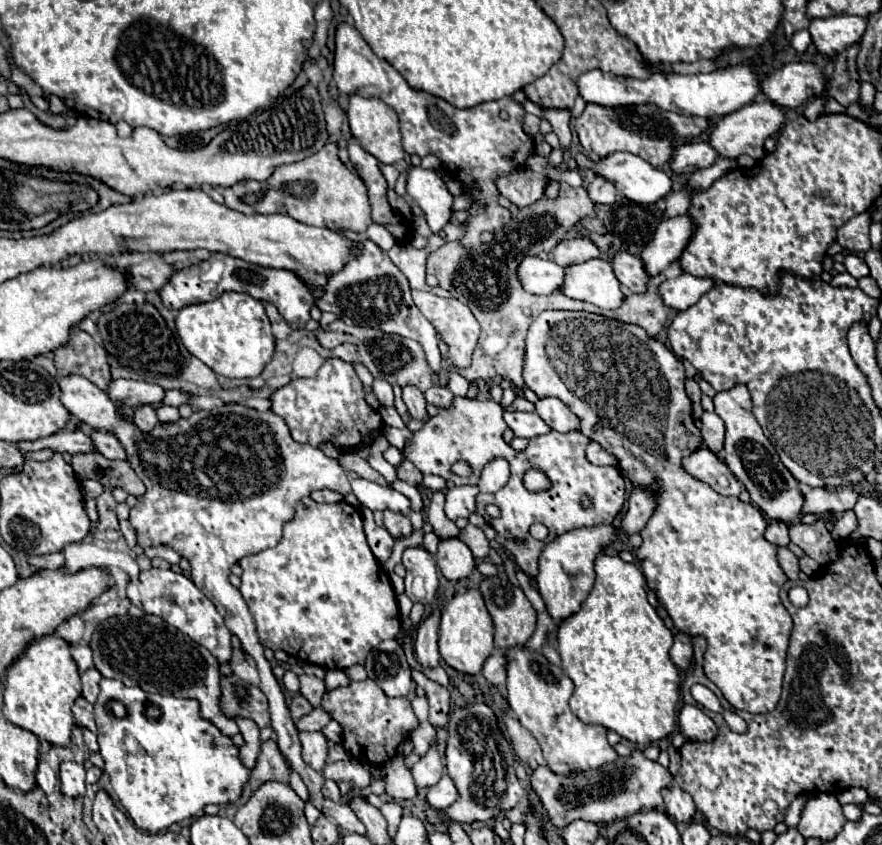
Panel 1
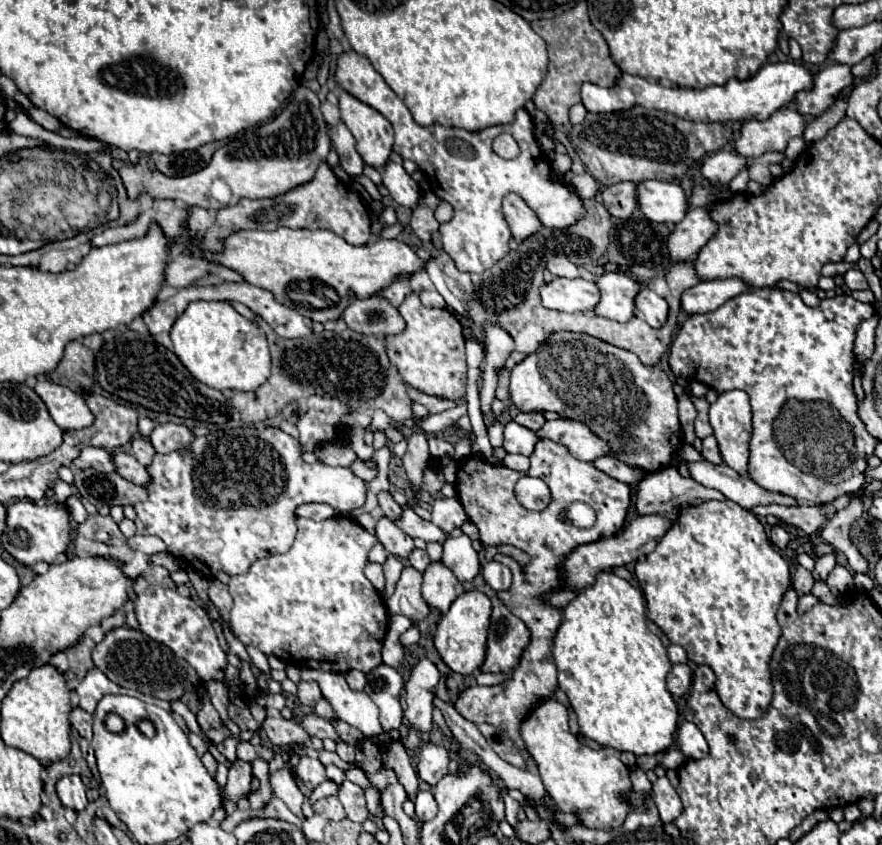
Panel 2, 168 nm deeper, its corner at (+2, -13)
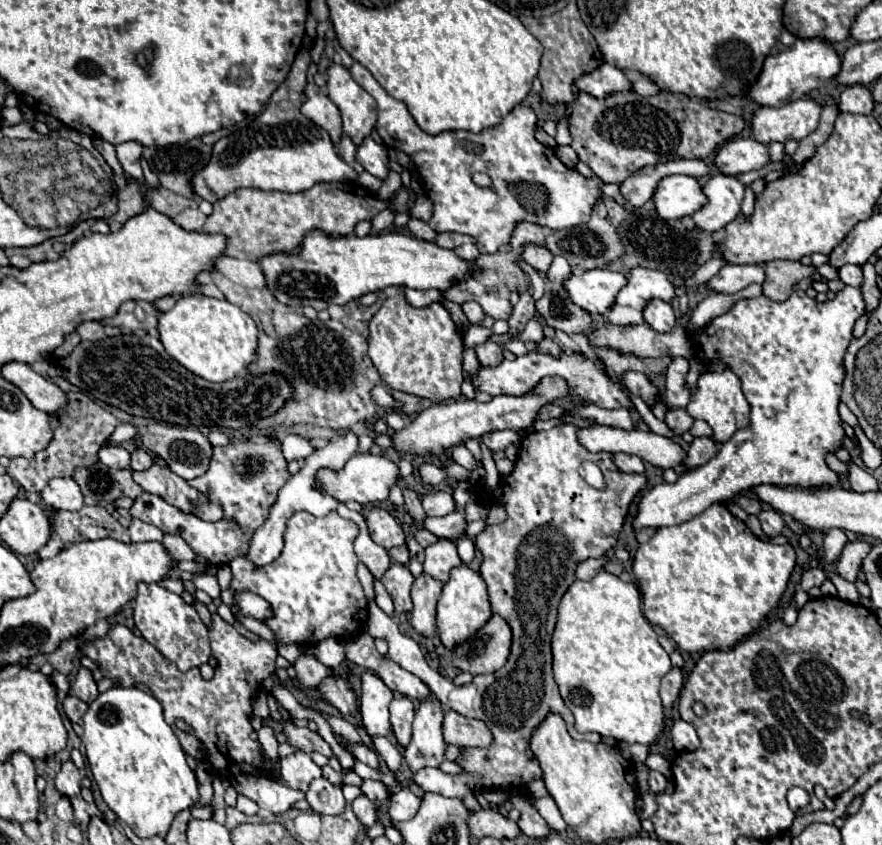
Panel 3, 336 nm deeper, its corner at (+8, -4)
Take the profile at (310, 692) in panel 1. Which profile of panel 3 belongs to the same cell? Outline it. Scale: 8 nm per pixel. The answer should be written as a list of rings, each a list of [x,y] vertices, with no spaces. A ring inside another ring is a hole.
[[[301,652],[301,656],[295,660],[295,670],[297,670],[297,680],[305,686],[305,688],[315,688],[323,682],[323,678],[327,678],[331,674],[331,670],[321,664],[313,654],[309,652]]]

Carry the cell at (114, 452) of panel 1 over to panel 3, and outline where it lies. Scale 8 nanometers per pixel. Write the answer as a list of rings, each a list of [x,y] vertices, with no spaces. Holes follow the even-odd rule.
[[[153,464],[145,472],[133,472],[133,478],[145,492],[163,498],[185,514],[195,514],[205,522],[217,522],[219,518],[223,518],[221,506],[215,506],[215,502],[211,502],[207,494],[189,486],[187,480],[173,474],[167,466]]]

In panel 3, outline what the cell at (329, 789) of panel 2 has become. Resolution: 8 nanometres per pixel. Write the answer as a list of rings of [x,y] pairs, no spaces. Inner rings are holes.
[[[237,776],[231,780],[231,786],[273,814],[287,812],[297,800],[305,796],[301,790],[293,790],[279,780],[265,776]]]

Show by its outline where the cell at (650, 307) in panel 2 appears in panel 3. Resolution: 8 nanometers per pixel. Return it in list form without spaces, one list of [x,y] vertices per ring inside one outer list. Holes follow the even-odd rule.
[[[651,300],[647,304],[647,308],[643,310],[643,316],[655,332],[671,332],[675,326],[673,308],[671,308],[671,304],[667,304],[663,300]]]

